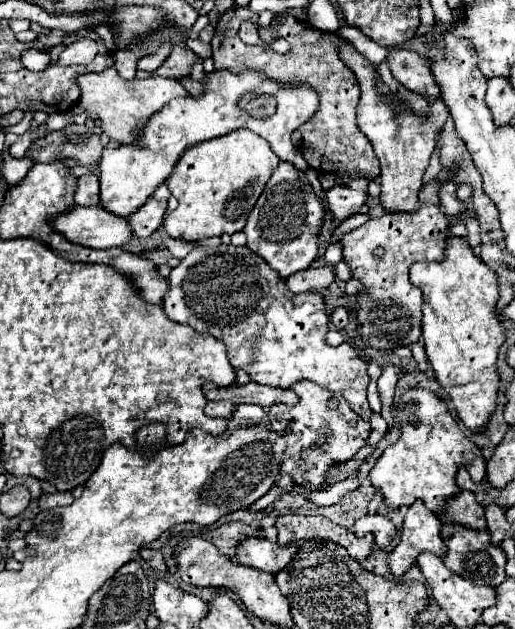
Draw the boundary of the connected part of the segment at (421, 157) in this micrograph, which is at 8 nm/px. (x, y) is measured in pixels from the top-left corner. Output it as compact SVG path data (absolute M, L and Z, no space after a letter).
M346 41L338 47L340 59L354 71L362 97L358 103L358 127L360 131L370 139L374 153L380 161L380 205L388 211L416 211L418 209L418 191L422 187L422 175L428 167L430 155L436 149L438 133L448 119L446 105L442 101L430 101L426 115L416 115L410 105L406 103L406 109L396 109L394 95L380 93L378 83L378 71L376 65L372 65L362 53L356 51L356 47Z

